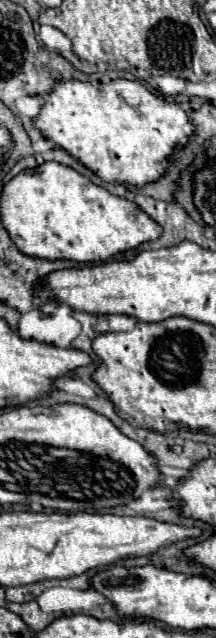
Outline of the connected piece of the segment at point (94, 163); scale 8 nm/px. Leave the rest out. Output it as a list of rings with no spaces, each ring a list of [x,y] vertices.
[[[59,80],[59,82],[55,84],[55,88],[47,94],[47,98],[45,98],[45,102],[43,102],[43,108],[41,108],[39,116],[33,120],[33,124],[35,124],[35,128],[41,130],[41,134],[43,134],[45,138],[49,138],[53,144],[57,144],[59,148],[63,148],[65,152],[69,152],[73,158],[79,160],[79,164],[87,166],[87,168],[89,168],[93,174],[97,174],[101,180],[105,180],[105,182],[115,182],[115,184],[129,182],[129,184],[133,184],[133,186],[143,186],[143,184],[147,184],[147,182],[157,180],[157,178],[167,170],[167,166],[169,166],[169,162],[171,162],[171,160],[169,160],[169,158],[171,158],[171,152],[175,152],[179,144],[185,144],[185,140],[193,134],[193,124],[189,122],[185,110],[181,110],[177,104],[167,102],[167,100],[161,98],[161,96],[151,94],[143,84],[133,82],[133,80],[111,80],[111,82],[107,82],[107,84],[103,84],[103,82],[81,82],[81,80]]]

